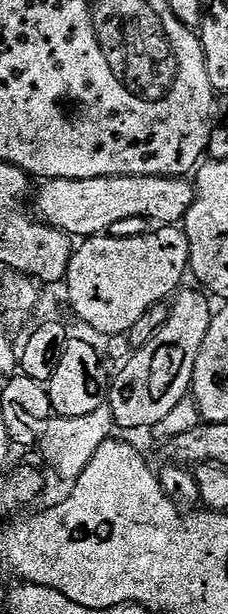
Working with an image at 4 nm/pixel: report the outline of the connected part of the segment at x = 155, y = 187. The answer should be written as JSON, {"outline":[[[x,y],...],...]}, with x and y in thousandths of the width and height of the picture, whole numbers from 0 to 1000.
{"outline":[[[754,285],[224,292],[180,301],[189,305],[158,311],[162,349],[189,363],[246,370],[311,386],[461,383],[513,363],[553,363],[566,357],[680,357],[680,365],[693,366],[794,365],[842,334],[860,309],[855,300],[829,290]]]}

